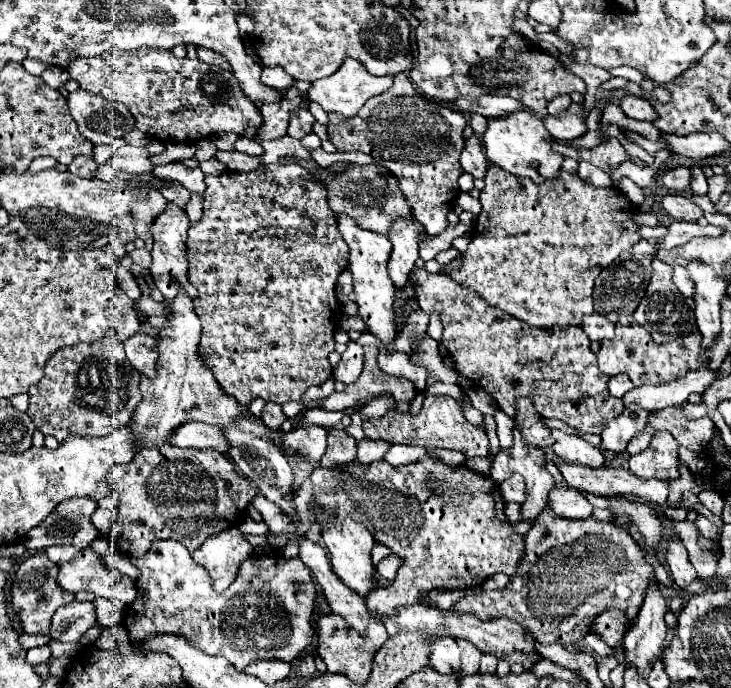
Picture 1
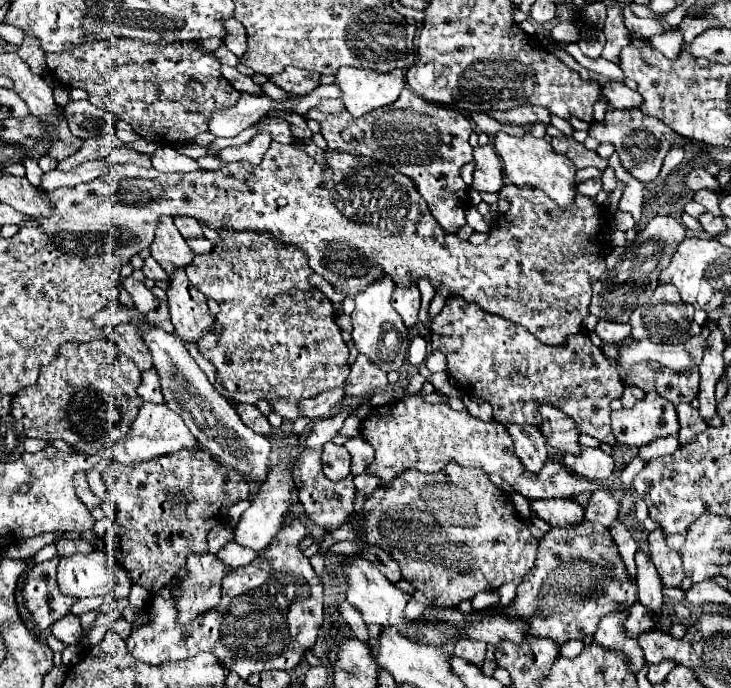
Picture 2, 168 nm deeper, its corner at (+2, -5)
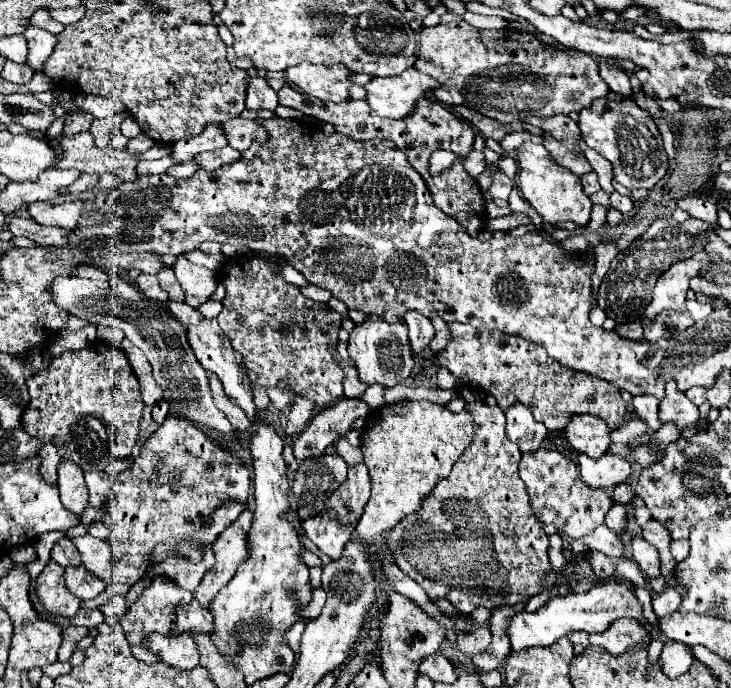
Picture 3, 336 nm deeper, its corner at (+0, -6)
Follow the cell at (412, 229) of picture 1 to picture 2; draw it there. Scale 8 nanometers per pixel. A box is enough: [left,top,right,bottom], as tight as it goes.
[392,283,420,327]

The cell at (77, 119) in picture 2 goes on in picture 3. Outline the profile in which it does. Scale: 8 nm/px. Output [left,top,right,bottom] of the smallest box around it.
[62,112,94,136]

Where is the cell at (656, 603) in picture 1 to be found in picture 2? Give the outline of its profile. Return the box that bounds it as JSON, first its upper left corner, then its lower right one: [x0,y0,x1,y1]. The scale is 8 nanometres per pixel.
[636,551,662,623]

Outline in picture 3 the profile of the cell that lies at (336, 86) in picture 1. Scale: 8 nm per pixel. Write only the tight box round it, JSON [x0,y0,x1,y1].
[364,68,440,120]

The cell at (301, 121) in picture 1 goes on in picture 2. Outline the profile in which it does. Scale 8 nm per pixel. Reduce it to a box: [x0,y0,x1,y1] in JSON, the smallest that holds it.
[258,117,296,143]

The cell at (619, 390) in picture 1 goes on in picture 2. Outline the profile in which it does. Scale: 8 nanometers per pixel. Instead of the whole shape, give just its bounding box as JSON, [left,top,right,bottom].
[620,385,644,407]

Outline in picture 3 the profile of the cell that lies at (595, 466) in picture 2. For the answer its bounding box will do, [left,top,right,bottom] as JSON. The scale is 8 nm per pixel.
[578,452,630,488]

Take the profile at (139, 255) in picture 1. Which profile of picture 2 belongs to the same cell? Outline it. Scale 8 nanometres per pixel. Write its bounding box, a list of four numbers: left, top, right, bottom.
[142,257,168,281]

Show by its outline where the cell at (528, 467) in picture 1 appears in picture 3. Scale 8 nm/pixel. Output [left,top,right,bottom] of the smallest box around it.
[506,406,546,452]

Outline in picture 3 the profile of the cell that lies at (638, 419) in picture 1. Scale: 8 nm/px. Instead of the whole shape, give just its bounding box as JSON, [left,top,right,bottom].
[660,384,700,428]

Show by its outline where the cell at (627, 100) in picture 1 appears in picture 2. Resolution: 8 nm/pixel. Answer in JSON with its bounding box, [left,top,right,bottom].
[602,83,642,109]

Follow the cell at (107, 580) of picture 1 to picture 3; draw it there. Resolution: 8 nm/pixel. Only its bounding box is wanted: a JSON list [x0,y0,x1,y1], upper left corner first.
[64,566,106,600]

